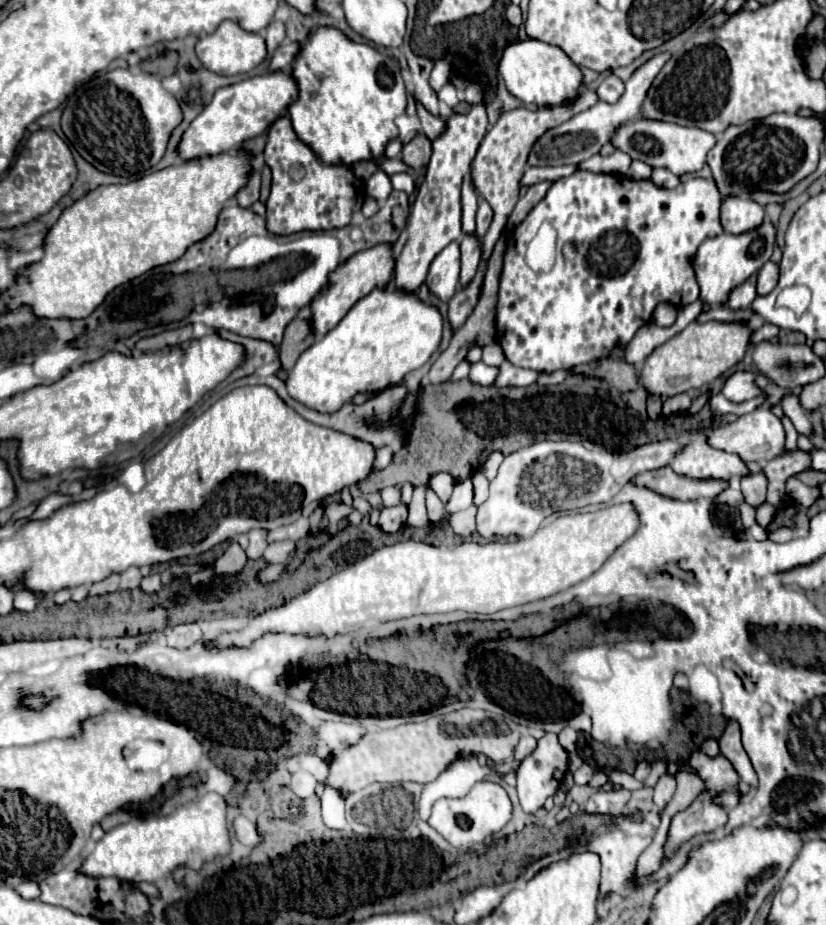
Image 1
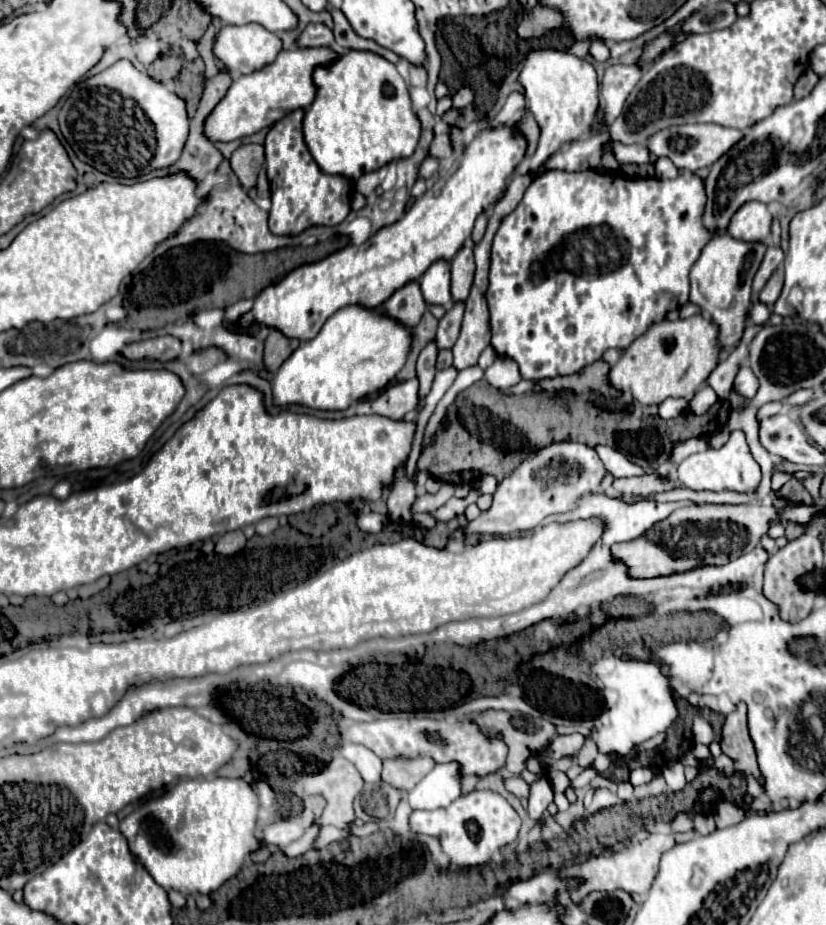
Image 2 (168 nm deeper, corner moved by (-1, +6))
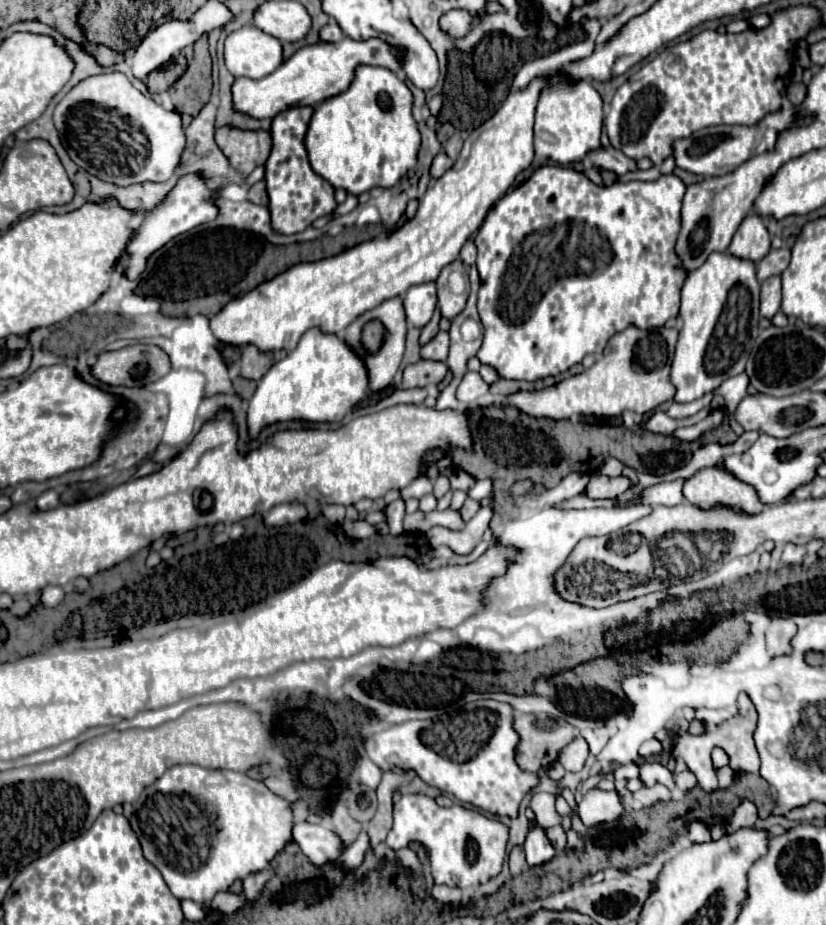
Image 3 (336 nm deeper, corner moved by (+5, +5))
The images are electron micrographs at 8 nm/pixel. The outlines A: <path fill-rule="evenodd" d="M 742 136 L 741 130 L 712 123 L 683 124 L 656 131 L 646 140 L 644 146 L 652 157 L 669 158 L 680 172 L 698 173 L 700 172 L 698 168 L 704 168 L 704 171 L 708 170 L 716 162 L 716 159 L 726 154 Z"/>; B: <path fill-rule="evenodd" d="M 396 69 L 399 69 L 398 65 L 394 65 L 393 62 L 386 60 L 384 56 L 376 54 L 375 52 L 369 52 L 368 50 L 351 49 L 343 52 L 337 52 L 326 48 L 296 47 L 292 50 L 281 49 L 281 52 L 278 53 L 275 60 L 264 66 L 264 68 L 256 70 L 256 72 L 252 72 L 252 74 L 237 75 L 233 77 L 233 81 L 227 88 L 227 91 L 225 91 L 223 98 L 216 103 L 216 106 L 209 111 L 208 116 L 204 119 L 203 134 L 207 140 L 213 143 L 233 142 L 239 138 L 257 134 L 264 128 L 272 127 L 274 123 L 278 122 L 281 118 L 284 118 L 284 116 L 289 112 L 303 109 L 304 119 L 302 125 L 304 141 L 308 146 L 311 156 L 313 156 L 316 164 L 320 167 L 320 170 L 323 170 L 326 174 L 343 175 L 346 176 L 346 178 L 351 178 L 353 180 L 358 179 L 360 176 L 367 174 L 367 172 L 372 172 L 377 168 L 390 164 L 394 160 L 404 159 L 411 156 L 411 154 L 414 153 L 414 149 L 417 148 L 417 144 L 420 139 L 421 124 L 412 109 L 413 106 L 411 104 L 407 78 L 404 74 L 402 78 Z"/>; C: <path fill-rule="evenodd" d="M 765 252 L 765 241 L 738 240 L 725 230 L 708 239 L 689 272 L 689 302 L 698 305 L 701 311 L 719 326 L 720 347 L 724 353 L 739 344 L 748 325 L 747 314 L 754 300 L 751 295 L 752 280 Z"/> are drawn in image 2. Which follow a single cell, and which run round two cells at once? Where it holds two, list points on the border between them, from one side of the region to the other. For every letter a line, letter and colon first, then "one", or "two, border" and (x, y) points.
A: one
B: two, border (338, 52), (331, 62), (316, 65), (312, 69), (312, 100), (304, 109)
C: one

